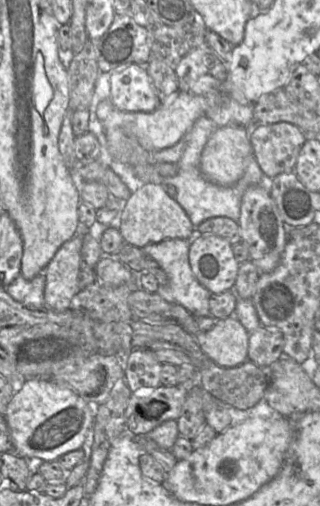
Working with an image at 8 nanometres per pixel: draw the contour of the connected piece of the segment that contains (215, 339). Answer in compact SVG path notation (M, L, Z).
M234 316L217 319L210 330L194 336L201 351L222 367L236 367L248 360L250 333Z

